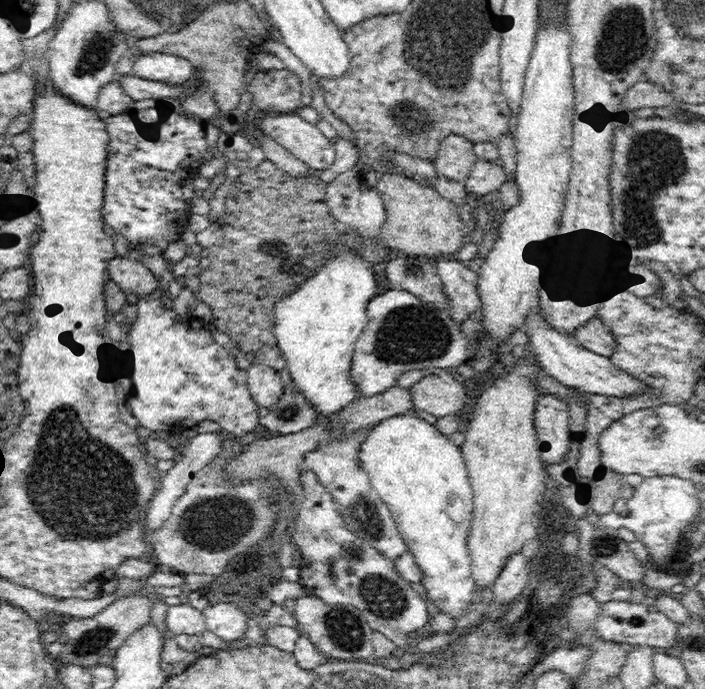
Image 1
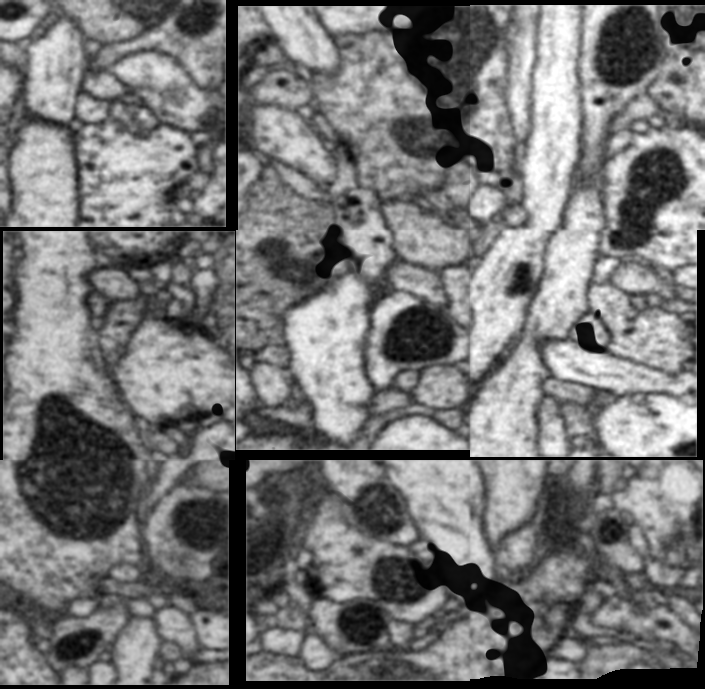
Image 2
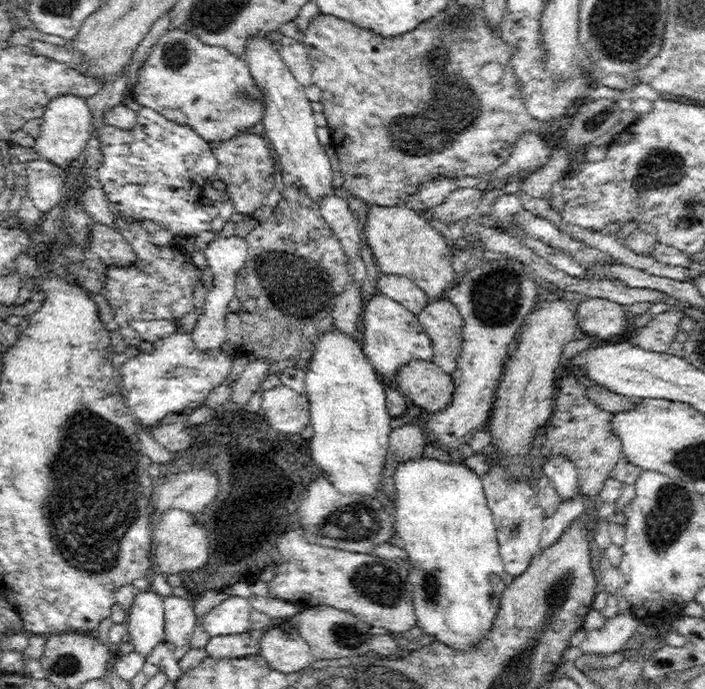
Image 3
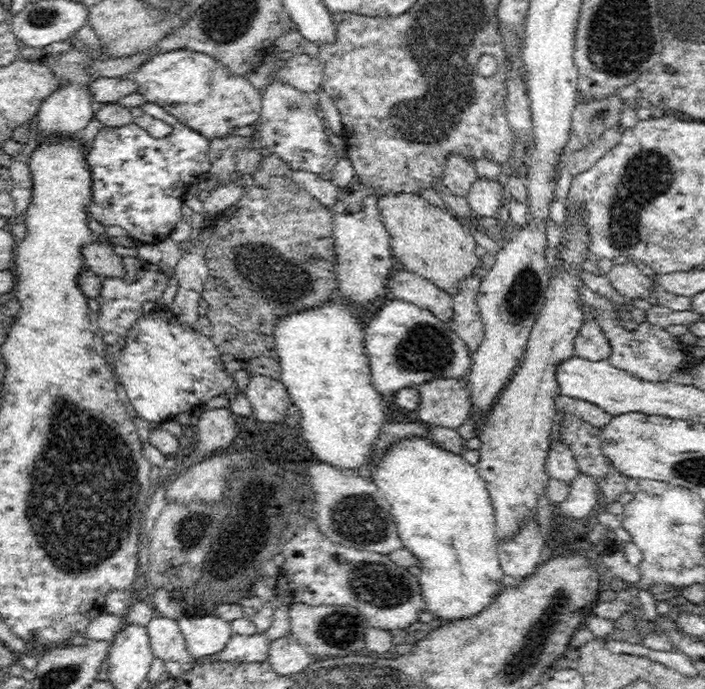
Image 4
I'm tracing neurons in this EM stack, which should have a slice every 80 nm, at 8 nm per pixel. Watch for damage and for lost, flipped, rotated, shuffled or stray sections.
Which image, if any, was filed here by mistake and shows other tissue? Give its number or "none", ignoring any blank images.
none

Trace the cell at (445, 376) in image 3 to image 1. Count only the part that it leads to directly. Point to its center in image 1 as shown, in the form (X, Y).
(440, 393)

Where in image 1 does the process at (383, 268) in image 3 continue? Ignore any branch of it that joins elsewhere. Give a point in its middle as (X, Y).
(420, 221)

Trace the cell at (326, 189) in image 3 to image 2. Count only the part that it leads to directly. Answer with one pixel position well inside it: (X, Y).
(283, 135)

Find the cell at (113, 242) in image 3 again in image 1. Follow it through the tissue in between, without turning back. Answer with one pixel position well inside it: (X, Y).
(135, 277)

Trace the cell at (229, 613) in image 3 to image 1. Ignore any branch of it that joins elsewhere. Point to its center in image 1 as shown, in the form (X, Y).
(227, 622)

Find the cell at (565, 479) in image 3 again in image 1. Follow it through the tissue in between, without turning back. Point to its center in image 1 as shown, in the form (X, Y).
(552, 414)

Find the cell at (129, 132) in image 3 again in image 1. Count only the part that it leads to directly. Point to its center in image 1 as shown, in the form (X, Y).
(153, 151)

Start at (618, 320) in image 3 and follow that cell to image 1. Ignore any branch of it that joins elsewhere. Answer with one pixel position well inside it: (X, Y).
(594, 335)

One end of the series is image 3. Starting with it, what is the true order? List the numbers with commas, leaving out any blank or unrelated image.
3, 4, 2, 1

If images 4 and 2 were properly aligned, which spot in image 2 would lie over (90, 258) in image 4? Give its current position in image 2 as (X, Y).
(89, 277)

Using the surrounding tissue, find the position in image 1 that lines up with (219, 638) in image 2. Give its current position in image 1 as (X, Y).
(231, 628)

